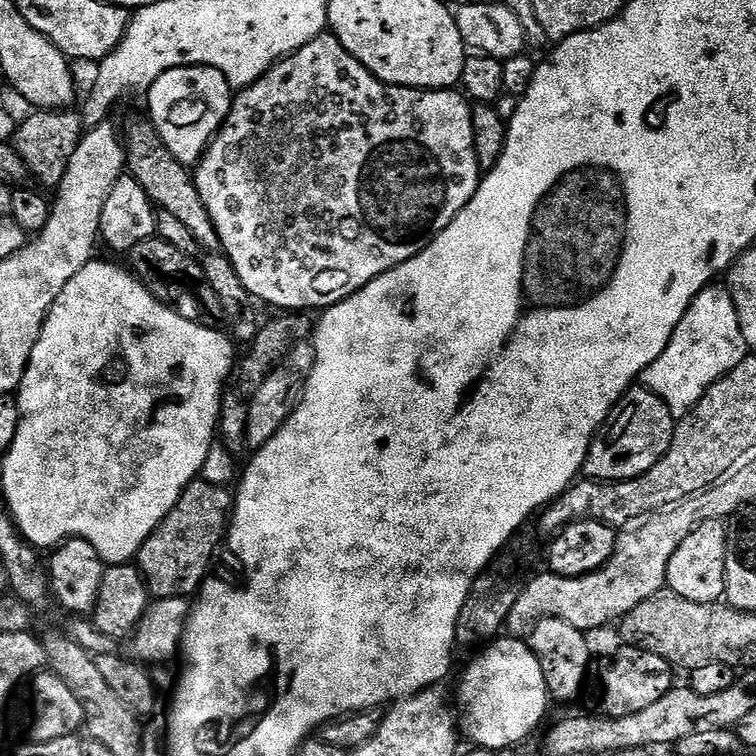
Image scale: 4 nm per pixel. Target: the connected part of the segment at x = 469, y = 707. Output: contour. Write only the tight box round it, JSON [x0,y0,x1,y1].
[458,638,550,748]

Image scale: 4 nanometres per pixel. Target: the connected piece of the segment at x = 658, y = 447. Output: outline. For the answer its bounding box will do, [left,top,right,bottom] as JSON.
[584,386,677,482]

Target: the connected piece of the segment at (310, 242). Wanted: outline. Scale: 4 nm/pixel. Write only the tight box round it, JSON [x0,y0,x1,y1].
[194,34,482,310]

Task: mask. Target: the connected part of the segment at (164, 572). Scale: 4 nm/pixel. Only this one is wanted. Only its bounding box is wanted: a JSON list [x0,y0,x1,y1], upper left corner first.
[138,483,234,598]

